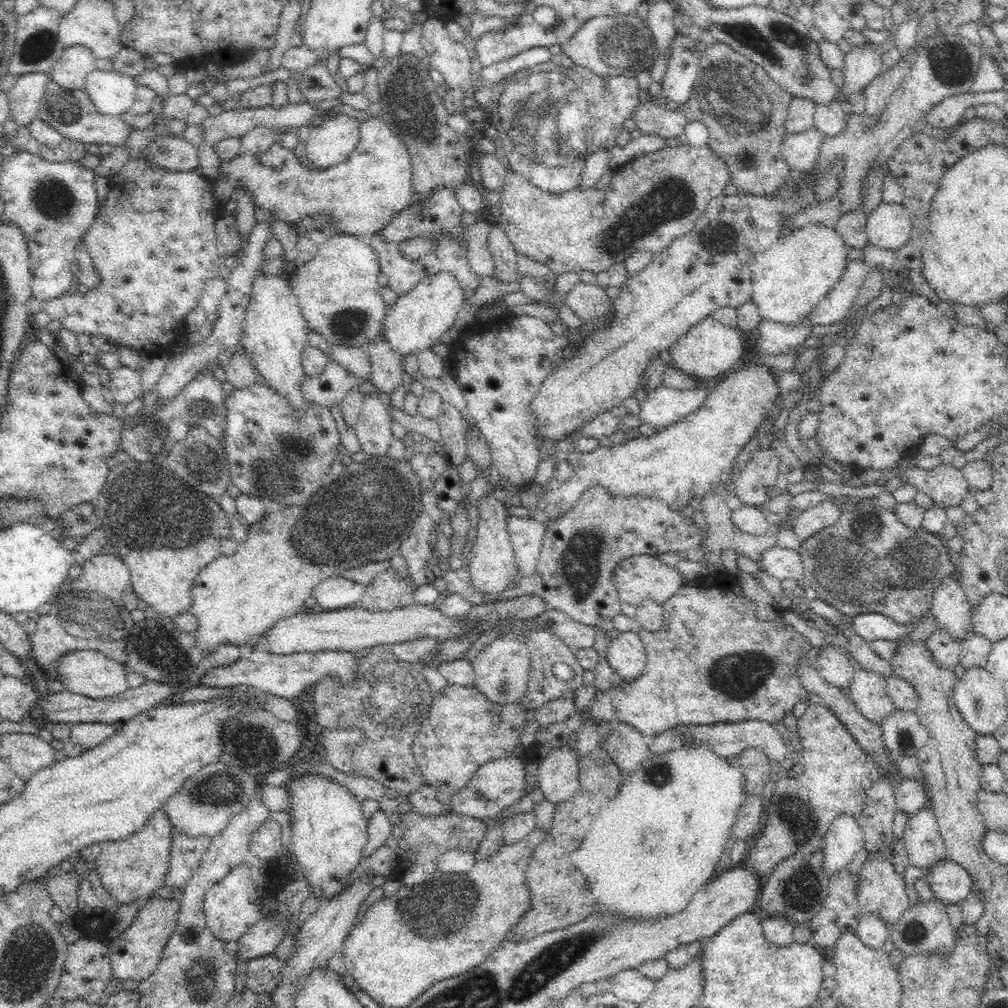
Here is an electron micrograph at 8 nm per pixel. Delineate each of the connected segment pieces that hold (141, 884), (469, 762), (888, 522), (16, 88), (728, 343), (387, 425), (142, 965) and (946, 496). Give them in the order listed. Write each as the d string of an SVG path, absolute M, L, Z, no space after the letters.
M162 809L157 810L144 826L119 841L99 843L100 856L95 860L100 883L114 900L121 904L130 904L148 898L155 890L164 887L164 876L168 874L172 825Z
M447 684L441 691L433 693L433 701L429 708L427 722L424 722L419 728L419 732L415 736L413 746L414 757L416 757L416 762L419 764L420 770L424 775L425 784L430 785L434 792L441 791L452 794L457 790L460 790L460 788L464 788L465 784L468 784L468 780L470 780L471 776L482 766L482 764L494 759L510 757L513 750L519 746L520 734L522 734L522 732L524 732L524 728L526 728L526 718L524 717L526 716L526 711L527 708L521 703L506 703L502 706L490 703L490 701L488 701L488 699L486 699L486 697L484 697L484 695L475 686L462 687Z
M869 502L845 508L833 526L824 528L802 543L799 549L805 575L813 589L842 615L849 617L870 612L884 613L898 624L924 620L930 614L936 586L956 568L948 558L948 548L939 535L923 529L911 530L901 524L894 511L879 510Z
M27 73L18 76L7 92L11 120L16 125L29 126L35 120L39 100L42 99L45 86L51 80L49 74Z
M708 316L692 326L688 332L684 332L684 336L680 336L668 348L666 359L670 365L695 378L719 380L729 370L738 367L743 352L744 346L740 340L740 330L724 326L719 320Z
M376 393L363 394L362 410L354 428L361 450L372 457L387 454L393 438L393 421L391 413Z
M150 899L139 907L129 927L112 940L109 946L111 972L113 977L120 981L120 986L128 980L140 983L156 971L169 936L172 936L178 908L180 901L174 899Z
M942 464L934 470L921 470L919 467L906 470L901 476L942 508L961 506L970 492L961 470L948 464Z

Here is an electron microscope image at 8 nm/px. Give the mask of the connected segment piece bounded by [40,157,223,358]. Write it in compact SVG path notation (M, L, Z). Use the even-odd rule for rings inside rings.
M148 158L138 160L128 159L127 163L120 169L117 175L109 178L109 194L105 203L99 208L94 222L88 226L88 230L84 232L83 243L85 244L88 254L94 261L94 266L98 269L98 279L100 279L99 287L90 289L85 295L82 293L66 293L58 298L48 301L42 301L40 308L46 312L50 320L58 320L62 324L62 328L72 330L78 334L83 332L87 335L99 334L105 336L111 343L120 347L132 347L134 350L144 352L148 357L166 356L177 342L185 341L188 333L186 324L184 324L184 316L191 310L199 306L199 298L203 294L205 284L212 278L218 278L219 273L223 269L222 257L218 254L216 246L216 210L217 199L214 196L213 181L207 180L199 172L194 169L192 171L170 170L160 165L156 165Z

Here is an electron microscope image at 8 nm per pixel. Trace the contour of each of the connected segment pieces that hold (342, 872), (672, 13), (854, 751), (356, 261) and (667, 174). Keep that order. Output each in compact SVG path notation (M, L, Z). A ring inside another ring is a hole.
M317 772L292 776L284 789L290 793L288 811L292 833L288 849L310 883L312 896L321 901L332 899L346 886L368 840L367 820L362 816L363 803L348 788Z
M668 1L649 3L649 16L645 21L657 52L668 51L672 40L680 33L674 28L677 9Z
M809 705L802 716L797 716L796 730L790 735L790 738L796 742L799 748L800 759L796 766L797 771L787 771L775 777L774 792L772 792L772 800L768 806L766 824L760 832L760 836L756 836L758 838L756 844L754 844L754 839L752 840L752 848L747 856L750 868L762 882L782 860L789 856L798 852L803 855L811 855L820 851L827 830L838 816L850 815L858 818L866 804L866 792L873 783L870 778L873 763L870 755L859 746L840 719L830 712L826 705Z
M334 233L328 235L312 260L298 264L295 274L290 275L288 280L310 329L322 334L328 343L351 344L365 348L367 343L372 343L378 337L378 330L387 310L380 296L379 274L381 266L378 257L365 238L356 234Z
M683 143L672 147L664 147L650 154L635 156L630 162L624 163L621 170L613 170L612 173L611 183L603 190L596 189L596 186L588 190L580 190L576 187L571 191L552 194L540 190L538 187L530 184L522 175L514 172L512 169L508 169L506 170L506 180L504 180L504 184L502 184L499 191L501 199L497 209L498 225L506 233L517 254L545 264L548 266L550 273L561 275L567 272L581 273L586 270L598 274L608 271L613 264L623 263L624 259L630 256L633 250L659 253L666 247L669 247L675 238L684 235L694 226L695 222L707 211L709 202L719 196L726 195L724 193L726 185L732 184L732 175L728 170L727 164L707 144L696 147Z

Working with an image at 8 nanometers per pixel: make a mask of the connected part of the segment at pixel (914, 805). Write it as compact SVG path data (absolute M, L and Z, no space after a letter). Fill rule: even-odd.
M899 777L896 780L897 810L903 810L909 816L929 805L929 793L922 781L907 777Z

